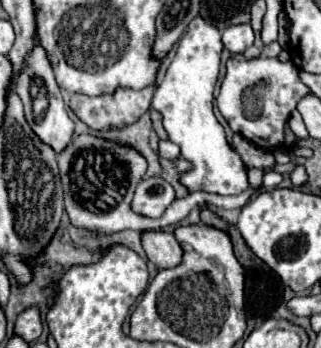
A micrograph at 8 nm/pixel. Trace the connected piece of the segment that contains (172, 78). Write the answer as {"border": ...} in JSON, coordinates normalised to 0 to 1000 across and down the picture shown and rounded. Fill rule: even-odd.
{"border":[[[632,52],[595,57],[583,92],[558,115],[551,155],[520,195],[508,241],[483,259],[470,305],[508,328],[508,362],[526,402],[564,425],[564,448],[601,471],[601,483],[564,500],[564,523],[595,546],[639,546],[688,563],[751,557],[776,540],[769,483],[745,443],[707,414],[695,362],[664,328],[664,259],[682,224],[688,172],[688,92]]]}

